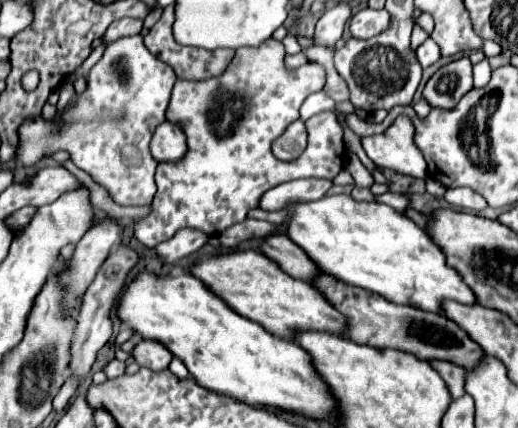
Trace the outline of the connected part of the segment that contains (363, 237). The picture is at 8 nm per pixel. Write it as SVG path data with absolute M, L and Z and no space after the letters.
M331 195L309 203L297 203L287 229L289 239L293 239L327 275L333 275L349 285L379 293L387 297L387 301L395 301L397 305L415 305L417 309L427 309L431 313L443 313L439 309L439 301L459 301L463 305L477 305L475 293L471 293L469 285L465 285L463 277L449 269L445 253L439 245L427 237L423 229L419 229L405 213L395 211L389 205L381 203L357 203L349 195Z

